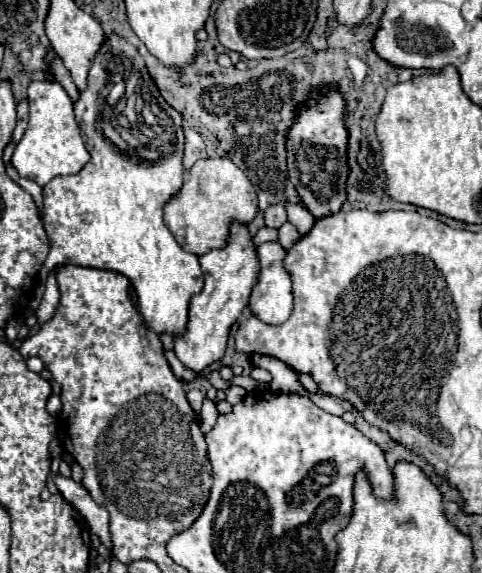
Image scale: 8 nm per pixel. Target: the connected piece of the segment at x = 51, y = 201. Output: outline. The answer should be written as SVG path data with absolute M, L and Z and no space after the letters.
M120 34L106 36L96 52L88 72L88 86L74 102L74 112L92 158L78 174L56 176L44 186L44 230L48 234L50 252L39 270L39 285L29 303L30 309L36 312L46 278L54 266L76 264L104 268L130 278L138 294L140 314L156 334L180 334L186 330L188 322L188 298L198 294L204 286L204 272L198 264L198 256L186 252L164 224L164 206L184 184L182 116L160 96L138 48L120 38Z

